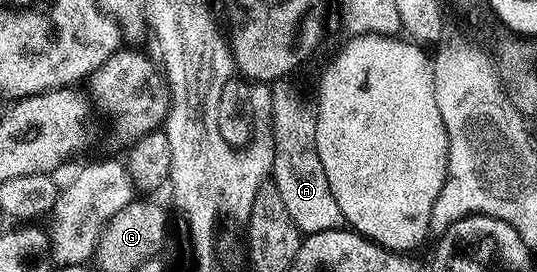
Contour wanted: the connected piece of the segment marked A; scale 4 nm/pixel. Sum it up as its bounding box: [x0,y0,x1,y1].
[269,80,344,235]

